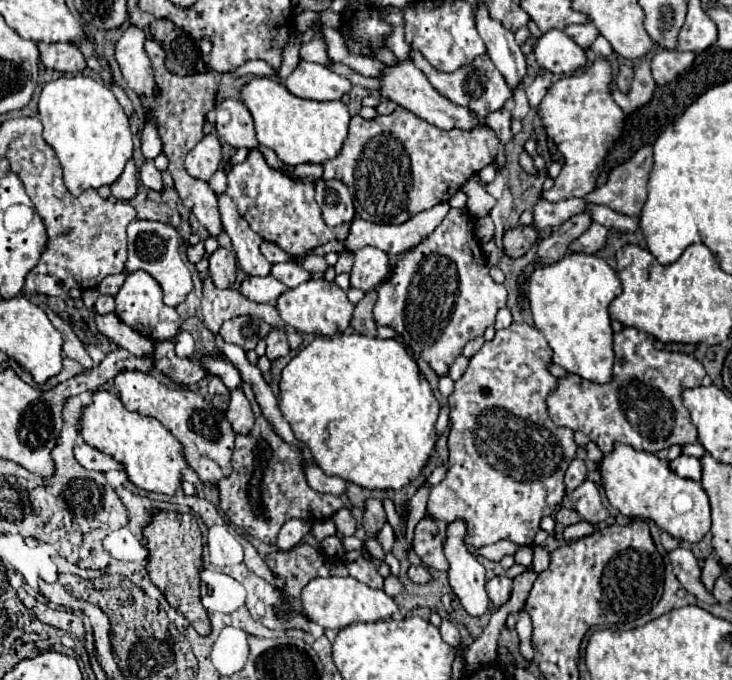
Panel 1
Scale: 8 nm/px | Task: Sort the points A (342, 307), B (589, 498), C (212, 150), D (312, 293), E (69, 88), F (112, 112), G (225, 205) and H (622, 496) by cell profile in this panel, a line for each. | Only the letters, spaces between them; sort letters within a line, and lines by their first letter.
A D
B
C
E F
G
H

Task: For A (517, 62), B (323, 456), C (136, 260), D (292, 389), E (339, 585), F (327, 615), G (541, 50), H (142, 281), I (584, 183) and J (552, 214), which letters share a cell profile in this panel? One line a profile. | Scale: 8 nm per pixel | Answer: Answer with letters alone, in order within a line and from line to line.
A
B D
C
E F
G
H
I
J

